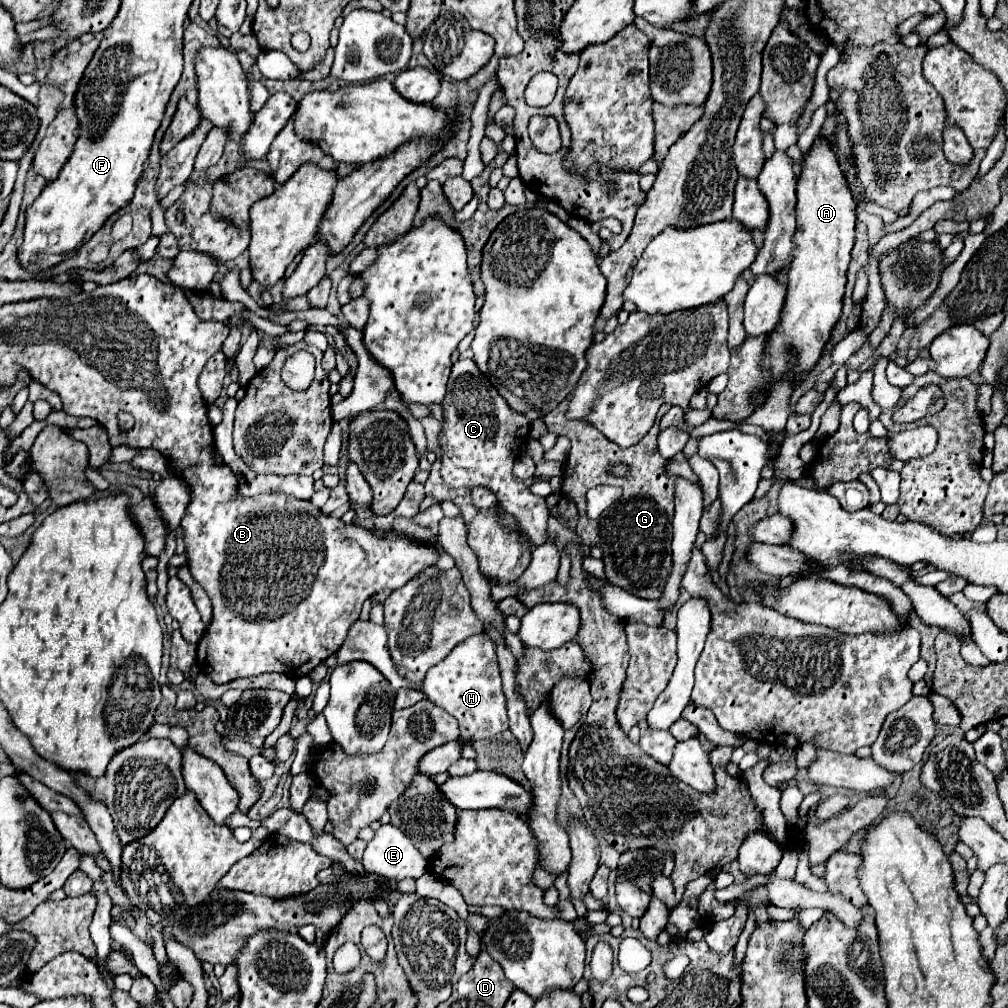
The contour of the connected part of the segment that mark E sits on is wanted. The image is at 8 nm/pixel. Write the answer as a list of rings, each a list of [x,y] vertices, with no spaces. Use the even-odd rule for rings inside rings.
[[[382,824],[376,830],[376,836],[368,842],[364,850],[362,864],[368,872],[392,880],[420,878],[428,868],[428,860],[394,824]]]

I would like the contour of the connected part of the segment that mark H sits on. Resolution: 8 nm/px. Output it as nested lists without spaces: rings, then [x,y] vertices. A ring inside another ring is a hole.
[[[482,632],[462,644],[458,644],[442,662],[432,666],[424,678],[422,690],[428,700],[452,714],[460,724],[460,736],[464,740],[492,738],[508,730],[506,696],[500,684],[498,660],[492,640]]]

